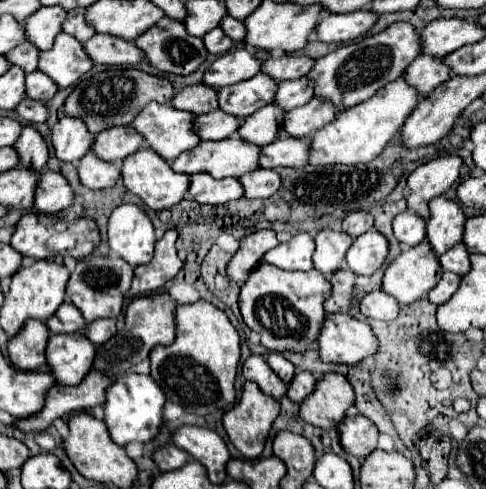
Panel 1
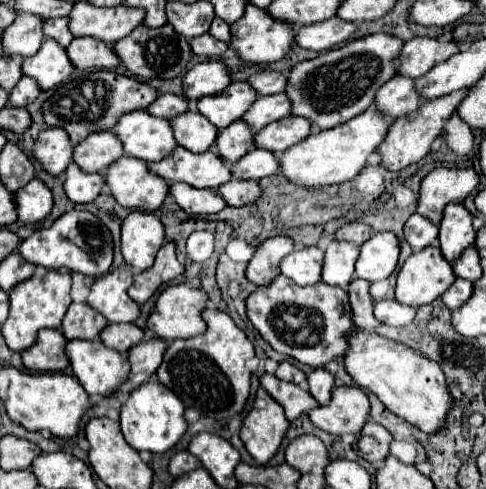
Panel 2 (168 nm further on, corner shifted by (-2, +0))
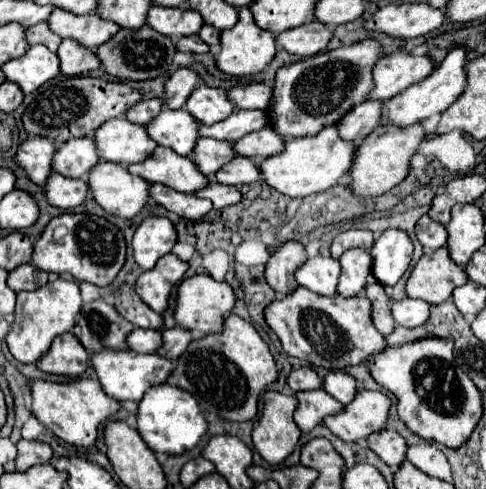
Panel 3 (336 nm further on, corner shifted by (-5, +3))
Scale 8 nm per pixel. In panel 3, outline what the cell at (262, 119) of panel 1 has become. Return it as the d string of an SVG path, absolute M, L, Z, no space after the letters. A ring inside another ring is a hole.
M204 137L198 139L194 153L192 153L192 159L196 161L198 169L202 173L206 173L208 177L216 175L216 171L222 165L226 165L232 157L236 157L236 153L232 153L232 143L216 141L216 139L204 139Z

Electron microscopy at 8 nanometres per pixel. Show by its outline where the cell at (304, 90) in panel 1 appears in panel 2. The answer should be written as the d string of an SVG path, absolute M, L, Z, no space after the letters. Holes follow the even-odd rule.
M277 94L277 96L265 96L261 100L255 100L251 108L241 116L241 120L253 132L257 132L271 122L281 120L283 116L289 116L289 100L285 100L285 94Z

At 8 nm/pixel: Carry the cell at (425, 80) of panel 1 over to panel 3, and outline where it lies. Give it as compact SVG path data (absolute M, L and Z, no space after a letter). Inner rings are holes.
M364 101L348 111L338 121L340 137L348 141L362 141L380 125L380 105L384 105L384 101Z

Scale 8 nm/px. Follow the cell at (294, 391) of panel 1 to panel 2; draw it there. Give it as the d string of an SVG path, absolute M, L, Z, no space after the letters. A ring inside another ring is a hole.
M317 368L307 376L307 382L309 382L309 392L315 396L315 400L321 406L327 406L331 400L331 392L335 388L335 376L325 368Z

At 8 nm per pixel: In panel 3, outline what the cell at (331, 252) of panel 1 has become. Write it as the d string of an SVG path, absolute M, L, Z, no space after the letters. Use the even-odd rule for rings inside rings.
M348 249L348 253L340 255L340 281L338 281L338 293L344 297L352 295L362 295L370 267L372 267L372 257L366 249Z

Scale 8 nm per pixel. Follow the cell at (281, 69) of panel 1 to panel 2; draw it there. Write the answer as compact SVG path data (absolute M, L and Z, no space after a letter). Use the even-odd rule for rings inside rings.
M263 70L263 72L249 76L247 82L261 98L261 96L271 96L271 94L283 92L285 84L287 84L287 76L283 76L281 72L275 72L275 70Z

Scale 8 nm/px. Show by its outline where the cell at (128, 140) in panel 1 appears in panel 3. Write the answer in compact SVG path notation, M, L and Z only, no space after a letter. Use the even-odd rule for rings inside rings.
M80 137L60 145L52 159L52 167L66 177L78 179L86 177L98 161L100 155L96 153L96 143L92 141L92 137Z

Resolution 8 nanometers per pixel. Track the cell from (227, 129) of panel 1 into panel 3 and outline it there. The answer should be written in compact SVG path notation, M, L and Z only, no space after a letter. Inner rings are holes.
M164 109L150 125L148 135L162 147L174 149L178 155L190 157L192 149L198 141L198 127L196 121L186 109Z

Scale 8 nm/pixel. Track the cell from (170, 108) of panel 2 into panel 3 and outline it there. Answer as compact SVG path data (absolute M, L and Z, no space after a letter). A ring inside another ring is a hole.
M146 99L146 101L136 103L136 105L126 113L126 117L128 117L132 123L148 125L148 123L152 121L152 117L156 117L164 107L166 107L166 105L164 105L162 99Z

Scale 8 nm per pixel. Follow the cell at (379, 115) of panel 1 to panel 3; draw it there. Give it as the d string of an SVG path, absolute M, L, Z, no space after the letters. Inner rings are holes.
M330 125L312 137L294 137L286 141L286 149L280 155L272 155L260 161L262 175L266 183L290 197L308 197L312 193L322 193L338 185L352 167L352 153L356 153L356 141L344 141L336 129Z

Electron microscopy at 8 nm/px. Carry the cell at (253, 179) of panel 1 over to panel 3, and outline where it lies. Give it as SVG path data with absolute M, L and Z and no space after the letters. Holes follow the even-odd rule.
M210 183L208 187L196 191L196 195L210 199L216 209L230 207L230 205L236 205L242 201L238 187L228 187L228 185L220 185L220 183Z

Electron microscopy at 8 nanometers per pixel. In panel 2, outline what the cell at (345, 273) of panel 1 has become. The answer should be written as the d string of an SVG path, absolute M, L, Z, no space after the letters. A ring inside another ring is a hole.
M355 278L353 284L349 284L349 302L353 308L353 322L359 326L359 330L375 330L381 326L381 322L373 316L373 298L369 294L369 282Z

